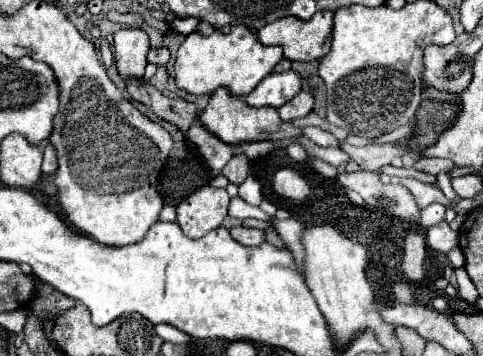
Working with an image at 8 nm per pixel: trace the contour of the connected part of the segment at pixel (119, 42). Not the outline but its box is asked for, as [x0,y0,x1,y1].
[114,29,150,79]

